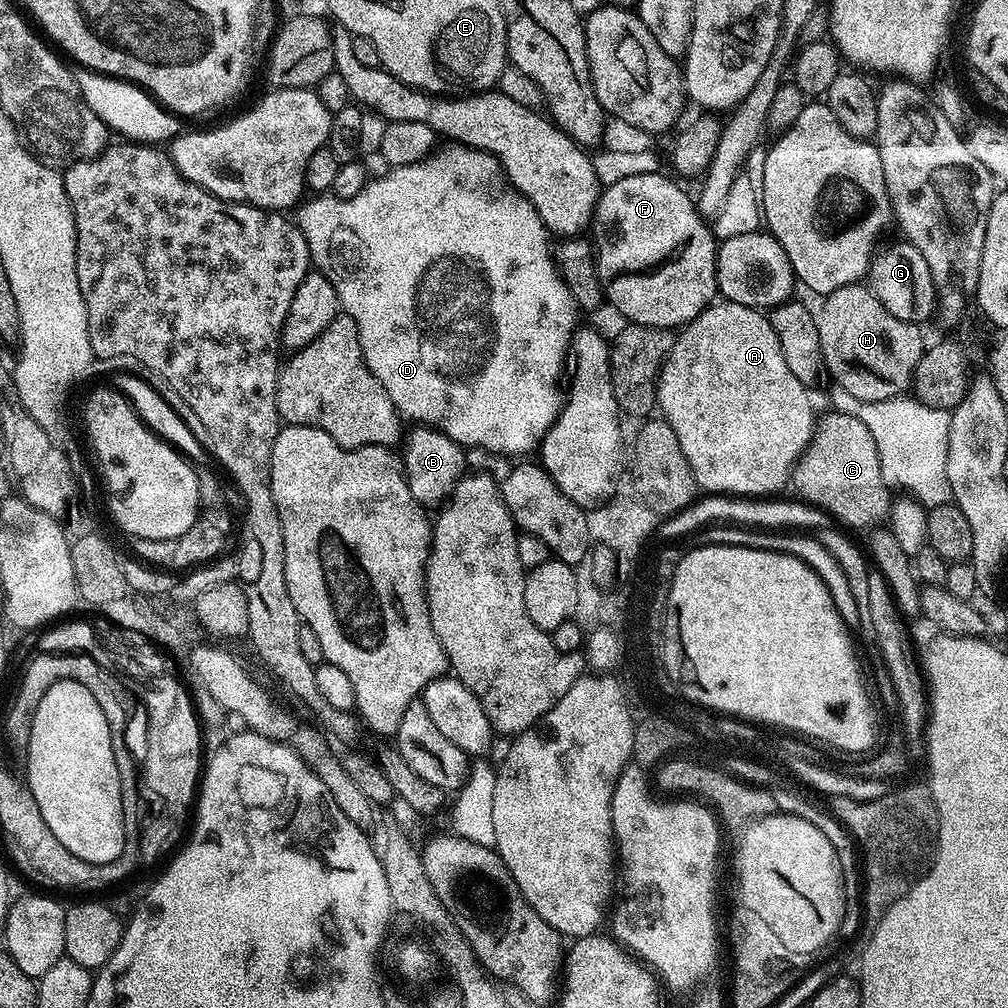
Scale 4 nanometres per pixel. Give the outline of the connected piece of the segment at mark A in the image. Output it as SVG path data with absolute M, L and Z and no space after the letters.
M733 300L713 302L698 314L689 324L684 325L682 331L673 339L670 354L664 359L660 374L656 381L656 403L659 415L678 434L678 446L682 446L682 454L686 454L686 462L696 479L697 489L708 494L731 494L736 498L764 498L769 494L776 494L783 484L789 483L792 469L795 468L808 443L812 441L812 433L816 426L817 417L812 416L812 400L809 389L804 387L798 378L794 378L790 366L786 366L786 358L782 358L782 346L778 334L774 334L772 321L763 311L747 308L736 304Z

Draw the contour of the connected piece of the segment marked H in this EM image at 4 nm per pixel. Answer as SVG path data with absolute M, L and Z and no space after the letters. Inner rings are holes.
M863 283L847 284L834 290L819 301L820 308L815 309L818 326L818 342L824 355L824 367L827 375L836 379L835 383L846 394L854 394L862 402L882 402L895 396L903 396L911 389L912 375L926 351L921 325L911 324L902 318L894 318L882 302L872 293L872 289Z

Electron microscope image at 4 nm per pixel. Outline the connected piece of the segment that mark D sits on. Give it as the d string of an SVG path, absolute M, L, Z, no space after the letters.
M463 146L444 147L448 148L442 149L441 152L439 150L433 151L425 156L424 159L414 162L410 166L402 166L401 168L385 171L385 176L380 176L377 180L369 179L361 192L355 194L354 198L339 200L338 197L331 194L316 194L311 197L313 200L305 199L298 208L298 213L300 212L298 227L300 233L306 238L308 259L311 267L315 271L321 272L330 282L330 286L334 286L334 294L338 294L338 302L343 315L354 318L354 326L358 326L358 338L360 339L366 366L370 370L370 374L374 374L374 378L378 378L378 382L382 382L382 390L386 390L386 394L390 394L390 402L394 402L396 411L400 413L401 417L408 419L409 416L410 419L416 420L412 422L417 425L435 428L438 432L444 432L455 444L459 444L468 450L471 450L471 448L485 448L488 452L501 452L504 456L520 456L523 452L530 451L531 448L532 451L539 449L540 441L543 440L544 435L550 430L550 426L556 421L560 413L562 407L560 375L564 372L564 359L569 359L572 338L578 328L578 323L576 324L576 315L578 315L576 300L570 294L566 282L561 278L559 269L556 268L553 245L551 243L548 245L550 233L547 226L542 222L542 218L538 218L538 210L534 210L531 202L522 193L517 192L515 188L506 183L506 177L500 167L499 160L489 154L489 152L483 152L477 148L465 148Z

